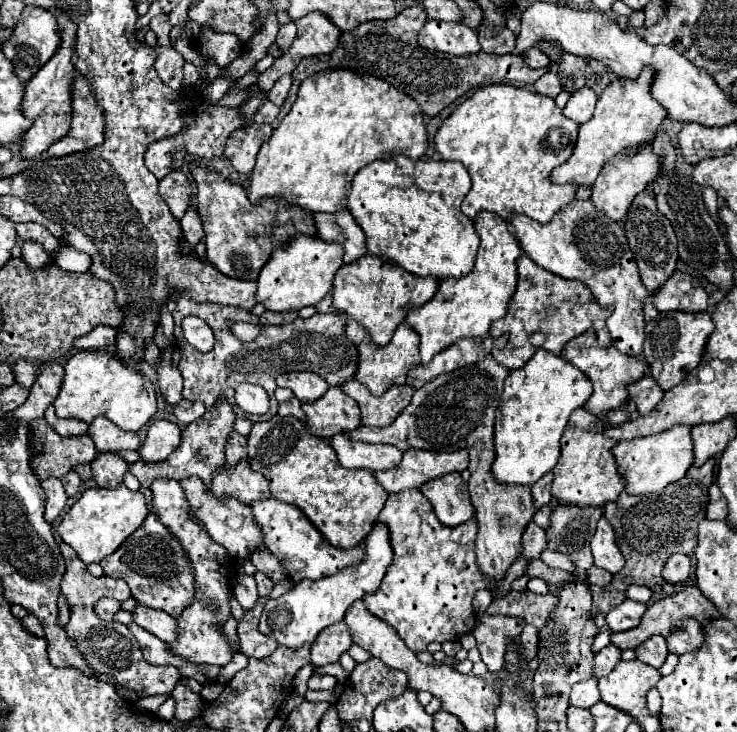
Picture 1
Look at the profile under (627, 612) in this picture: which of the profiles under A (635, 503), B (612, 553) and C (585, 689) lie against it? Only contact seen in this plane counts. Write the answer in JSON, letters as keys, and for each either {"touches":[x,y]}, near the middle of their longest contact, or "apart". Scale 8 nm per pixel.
{"A":{"touches":[616,606]},"B":"apart","C":"apart"}

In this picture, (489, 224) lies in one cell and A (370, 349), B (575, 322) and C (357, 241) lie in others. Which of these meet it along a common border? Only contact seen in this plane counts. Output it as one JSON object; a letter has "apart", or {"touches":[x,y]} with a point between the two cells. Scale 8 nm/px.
{"A":{"touches":[418,337]},"B":{"touches":[509,299]},"C":"apart"}

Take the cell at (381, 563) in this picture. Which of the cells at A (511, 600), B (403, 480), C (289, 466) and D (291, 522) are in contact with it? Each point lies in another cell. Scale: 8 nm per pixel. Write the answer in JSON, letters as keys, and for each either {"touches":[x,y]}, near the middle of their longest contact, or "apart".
{"A":"apart","B":"apart","C":{"touches":[370,530]},"D":{"touches":[334,572]}}

